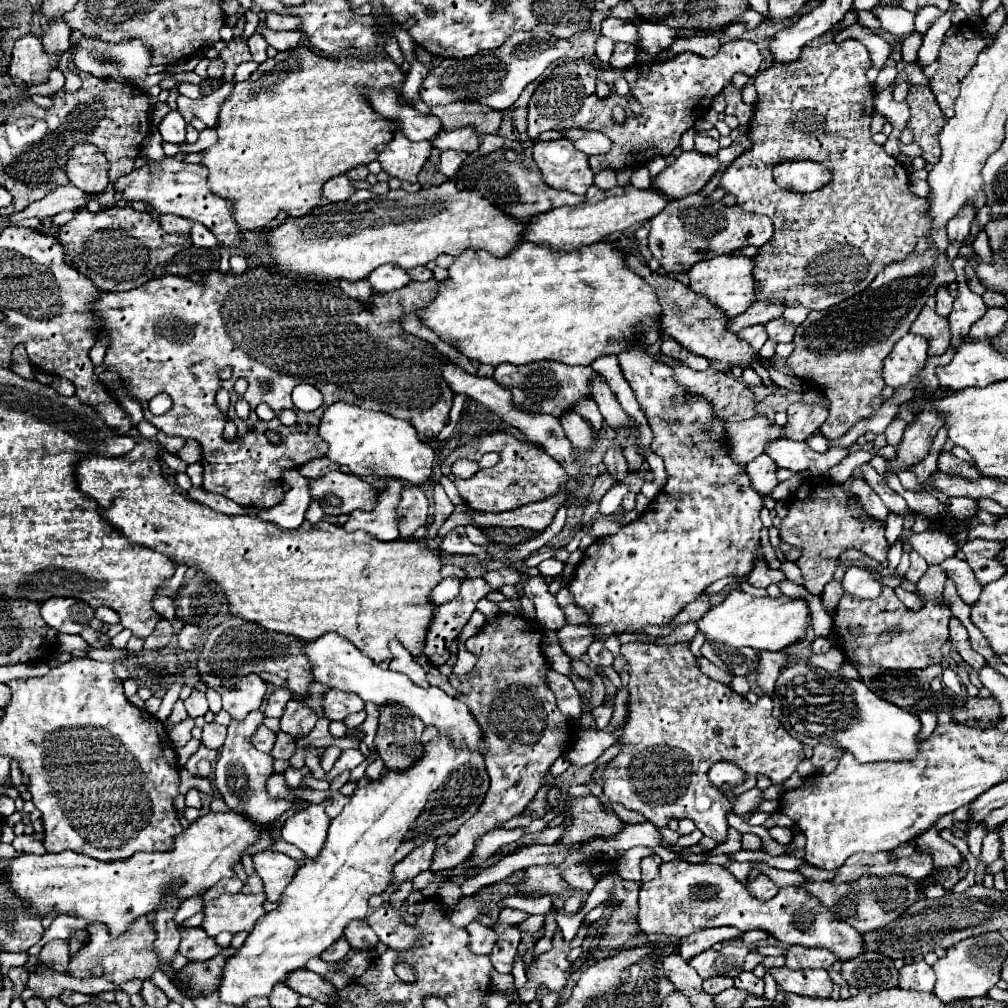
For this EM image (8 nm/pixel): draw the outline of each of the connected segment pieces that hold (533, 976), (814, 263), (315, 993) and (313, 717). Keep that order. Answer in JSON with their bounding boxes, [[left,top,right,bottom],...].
[[519,936,571,1002],[721,30,929,310],[285,968,337,1004],[281,700,317,738]]

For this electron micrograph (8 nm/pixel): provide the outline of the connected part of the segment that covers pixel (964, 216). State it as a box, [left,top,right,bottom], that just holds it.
[947,204,977,242]

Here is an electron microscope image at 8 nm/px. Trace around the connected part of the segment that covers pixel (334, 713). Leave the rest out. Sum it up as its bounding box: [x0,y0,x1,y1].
[323,690,365,720]

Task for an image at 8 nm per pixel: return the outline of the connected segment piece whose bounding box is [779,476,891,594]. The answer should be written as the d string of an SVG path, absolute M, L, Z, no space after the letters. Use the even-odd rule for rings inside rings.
M807 478L801 482L797 492L793 494L793 500L789 504L789 512L781 522L779 534L781 540L789 546L799 548L803 554L797 560L797 566L803 572L805 588L811 594L823 592L825 584L833 578L835 568L839 566L839 554L845 550L859 550L867 556L871 556L877 562L887 560L889 554L889 542L885 540L885 524L881 520L873 524L863 524L859 518L855 518L849 508L845 506L849 502L851 494L841 488L841 484L829 480L829 478Z

